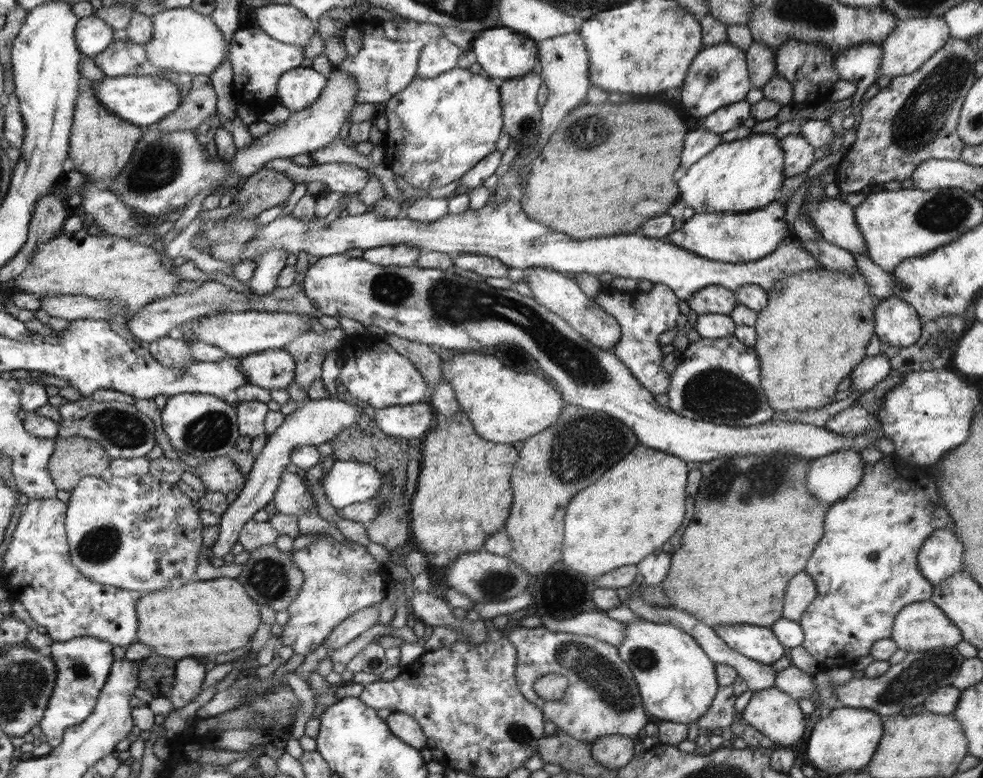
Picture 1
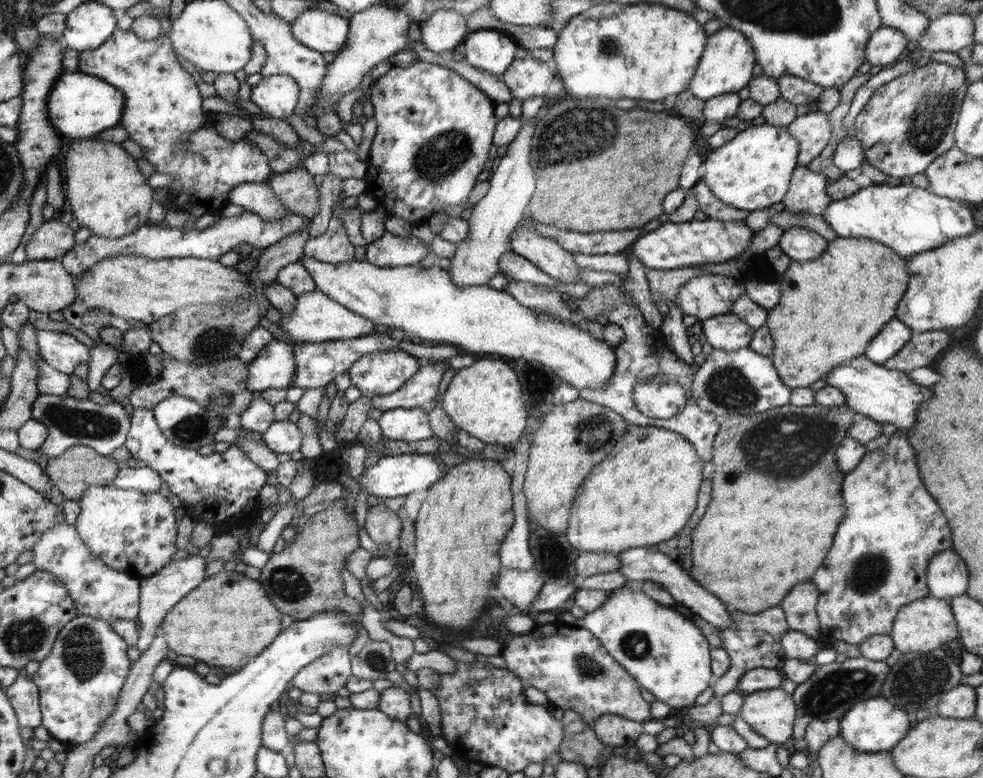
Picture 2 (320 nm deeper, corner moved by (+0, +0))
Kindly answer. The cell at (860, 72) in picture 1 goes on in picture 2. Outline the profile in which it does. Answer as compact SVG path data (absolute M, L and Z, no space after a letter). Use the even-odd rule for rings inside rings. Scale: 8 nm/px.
M882 25L868 39L865 48L865 57L873 66L882 67L894 60L902 59L907 53L909 40L897 28Z

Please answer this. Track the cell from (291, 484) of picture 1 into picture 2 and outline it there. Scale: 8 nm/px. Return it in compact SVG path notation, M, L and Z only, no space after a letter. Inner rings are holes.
M242 426L241 430L243 430L243 436L235 441L235 445L239 446L245 455L260 468L265 471L276 471L280 463L276 457L277 452L270 450L261 441L263 440L262 433L244 429Z

